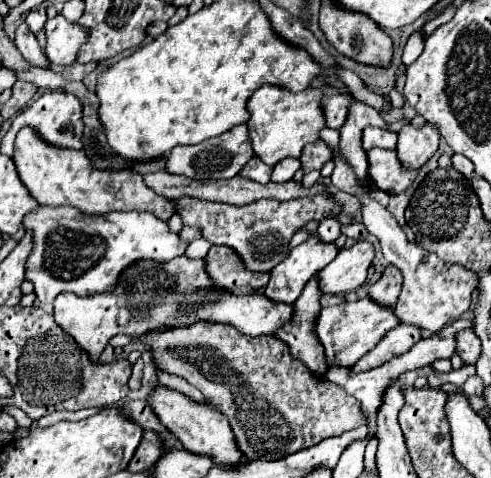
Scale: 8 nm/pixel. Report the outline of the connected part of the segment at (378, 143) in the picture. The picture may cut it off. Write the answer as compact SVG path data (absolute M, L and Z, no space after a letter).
M366 128L362 136L362 148L368 152L372 148L386 148L394 150L396 148L398 134L392 130L382 130L382 128Z

